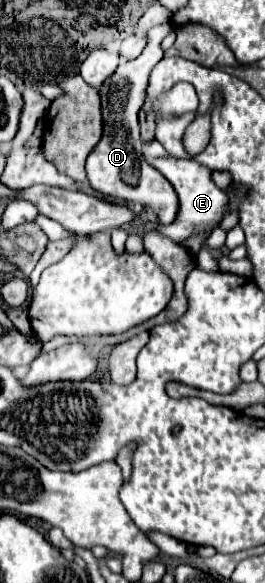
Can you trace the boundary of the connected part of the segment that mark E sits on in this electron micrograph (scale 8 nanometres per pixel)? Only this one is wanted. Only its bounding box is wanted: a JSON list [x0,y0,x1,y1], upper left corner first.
[151,158,229,242]

